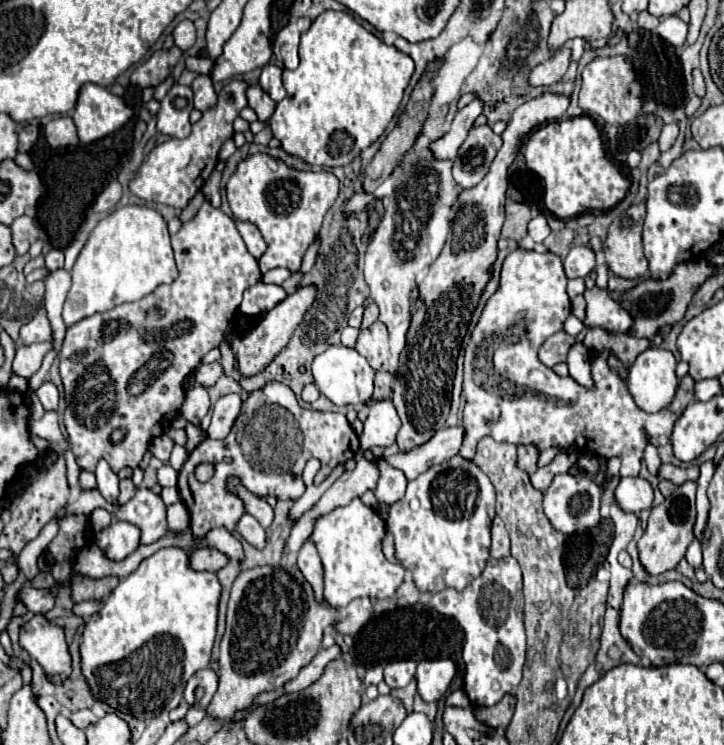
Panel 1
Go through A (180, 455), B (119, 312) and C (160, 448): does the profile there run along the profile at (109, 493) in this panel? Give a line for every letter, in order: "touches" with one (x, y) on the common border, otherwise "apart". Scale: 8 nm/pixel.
A: apart
B: touches (107, 463)
C: apart

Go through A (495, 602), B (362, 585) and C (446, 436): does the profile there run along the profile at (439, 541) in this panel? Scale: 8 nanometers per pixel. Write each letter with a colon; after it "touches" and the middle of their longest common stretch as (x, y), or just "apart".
A: touches (466, 585)
B: touches (385, 525)
C: touches (432, 466)

